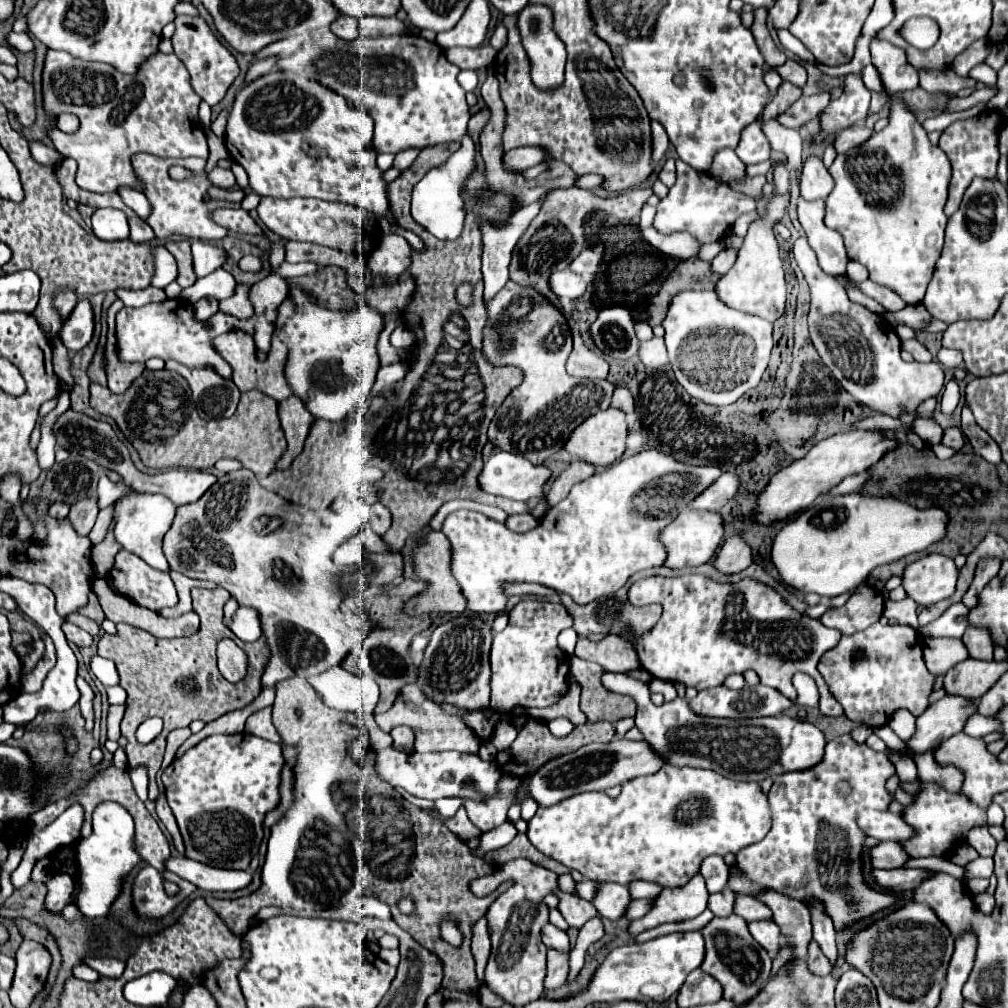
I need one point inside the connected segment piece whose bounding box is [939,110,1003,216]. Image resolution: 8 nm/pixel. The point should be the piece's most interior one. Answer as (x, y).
(971, 146)

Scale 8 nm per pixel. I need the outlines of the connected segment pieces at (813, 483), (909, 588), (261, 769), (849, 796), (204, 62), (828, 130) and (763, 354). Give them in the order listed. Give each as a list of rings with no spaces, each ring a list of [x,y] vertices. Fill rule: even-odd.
[[[851,430],[845,434],[835,434],[819,444],[815,444],[809,454],[801,460],[795,460],[791,466],[779,470],[769,486],[761,492],[757,502],[757,520],[761,524],[771,524],[775,520],[787,520],[791,514],[809,508],[813,500],[829,492],[833,486],[837,486],[845,476],[861,474],[869,470],[873,464],[877,464],[889,450],[895,450],[899,442],[895,438],[887,436],[887,430]]]
[[[929,554],[905,568],[903,588],[919,604],[931,606],[953,596],[959,568],[943,554]]]
[[[245,732],[233,736],[209,736],[201,740],[195,748],[187,750],[183,758],[170,764],[161,779],[165,786],[167,804],[171,806],[183,834],[187,856],[215,868],[247,870],[251,858],[257,854],[263,840],[265,814],[271,812],[281,800],[279,784],[283,764],[285,762],[281,756],[281,744]]]
[[[845,734],[827,742],[823,762],[811,770],[777,776],[769,790],[769,810],[773,818],[771,830],[761,842],[735,854],[735,866],[729,870],[727,888],[745,896],[759,896],[763,890],[773,890],[793,900],[803,900],[807,906],[811,906],[811,902],[821,902],[825,904],[825,914],[833,918],[837,936],[843,936],[859,920],[893,906],[899,900],[897,894],[877,892],[865,882],[861,854],[865,850],[867,834],[857,826],[857,812],[861,808],[887,810],[895,800],[885,788],[887,778],[893,774],[895,766],[889,762],[887,754],[875,752],[867,744],[857,744],[849,734]]]
[[[177,16],[175,26],[177,26],[177,30],[173,34],[173,52],[187,68],[187,72],[191,76],[193,92],[209,106],[215,106],[217,102],[223,100],[227,88],[239,76],[237,58],[217,40],[217,36],[211,32],[211,28],[207,26],[207,22],[203,18]]]
[[[847,74],[845,92],[821,114],[821,134],[817,140],[823,140],[827,134],[835,134],[853,124],[861,124],[869,114],[869,100],[871,92],[865,88],[861,74]]]
[[[681,292],[673,296],[667,318],[663,320],[663,328],[669,360],[679,384],[691,396],[715,406],[729,406],[737,402],[747,390],[755,388],[769,364],[773,350],[773,324],[759,316],[729,308],[717,298],[715,292]]]

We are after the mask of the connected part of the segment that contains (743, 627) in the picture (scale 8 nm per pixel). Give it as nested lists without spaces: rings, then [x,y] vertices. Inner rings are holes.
[[[703,574],[677,578],[649,576],[637,580],[629,588],[627,598],[633,606],[647,606],[651,602],[663,606],[661,618],[650,631],[639,636],[625,626],[623,633],[619,634],[623,640],[631,642],[641,668],[651,676],[705,690],[721,686],[733,672],[741,674],[755,670],[761,684],[779,690],[789,700],[795,700],[791,678],[795,672],[805,672],[817,682],[819,710],[825,716],[843,716],[841,704],[831,696],[817,670],[819,658],[837,646],[841,632],[823,626],[807,614],[799,614],[771,586],[753,578],[721,584]],[[753,622],[759,624],[759,630],[753,630]]]

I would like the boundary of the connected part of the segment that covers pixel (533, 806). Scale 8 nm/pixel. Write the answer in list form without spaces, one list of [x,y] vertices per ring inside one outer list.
[[[523,798],[523,802],[521,802],[521,818],[523,820],[531,820],[533,818],[533,814],[537,812],[537,802],[533,802],[533,798]]]

